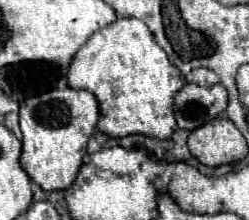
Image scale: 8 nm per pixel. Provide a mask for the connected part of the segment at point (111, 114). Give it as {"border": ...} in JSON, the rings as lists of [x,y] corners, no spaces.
{"border":[[[118,17],[112,25],[96,31],[74,55],[68,69],[68,85],[74,89],[86,89],[96,95],[100,103],[100,121],[98,129],[110,137],[128,137],[128,135],[150,135],[154,139],[166,141],[172,139],[176,131],[174,119],[174,95],[184,87],[184,77],[176,69],[162,47],[154,41],[150,29],[144,21],[134,17]]]}

